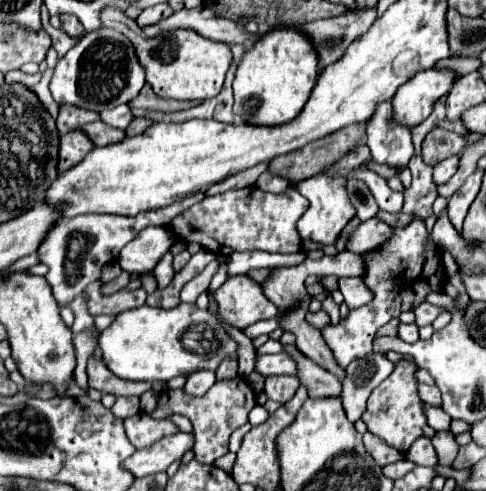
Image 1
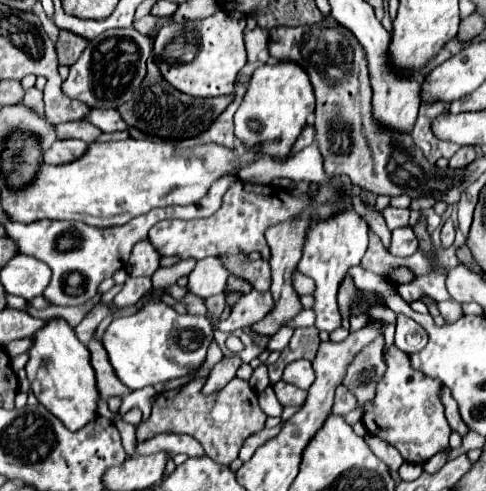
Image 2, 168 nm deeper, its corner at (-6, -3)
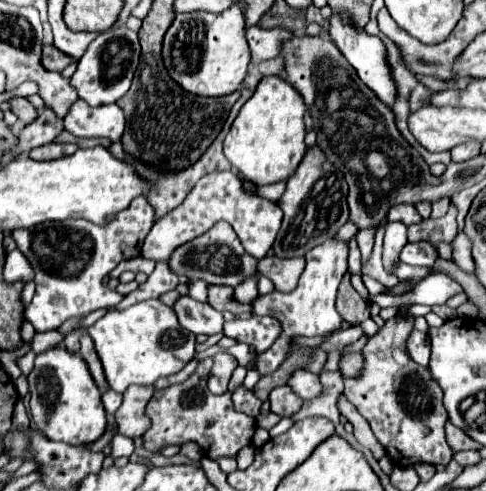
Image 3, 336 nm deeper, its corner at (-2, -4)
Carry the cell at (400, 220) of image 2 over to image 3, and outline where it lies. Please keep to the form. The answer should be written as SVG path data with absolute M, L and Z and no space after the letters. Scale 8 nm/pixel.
M387 221L385 225L385 251L383 251L383 263L387 273L393 273L393 265L399 259L399 251L407 243L407 225L401 221Z

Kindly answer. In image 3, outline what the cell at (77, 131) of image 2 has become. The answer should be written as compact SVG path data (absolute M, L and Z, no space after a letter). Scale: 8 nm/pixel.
M43 109L39 119L35 119L35 123L31 125L25 125L19 133L19 147L17 151L19 153L27 153L35 147L41 147L41 145L47 145L47 143L53 143L55 137L63 131L63 121L55 117L53 111L49 109Z

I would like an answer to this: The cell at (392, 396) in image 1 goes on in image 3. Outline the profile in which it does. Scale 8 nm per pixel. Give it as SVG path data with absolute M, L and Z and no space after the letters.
M393 317L383 325L383 329L369 337L363 347L365 367L359 379L347 379L343 395L357 407L357 411L371 425L373 435L385 447L393 465L411 467L415 463L447 465L451 461L451 447L445 441L445 421L447 411L443 405L443 391L431 379L429 369L413 361L399 365L393 359L393 351L407 339L413 329L413 317L399 319Z

